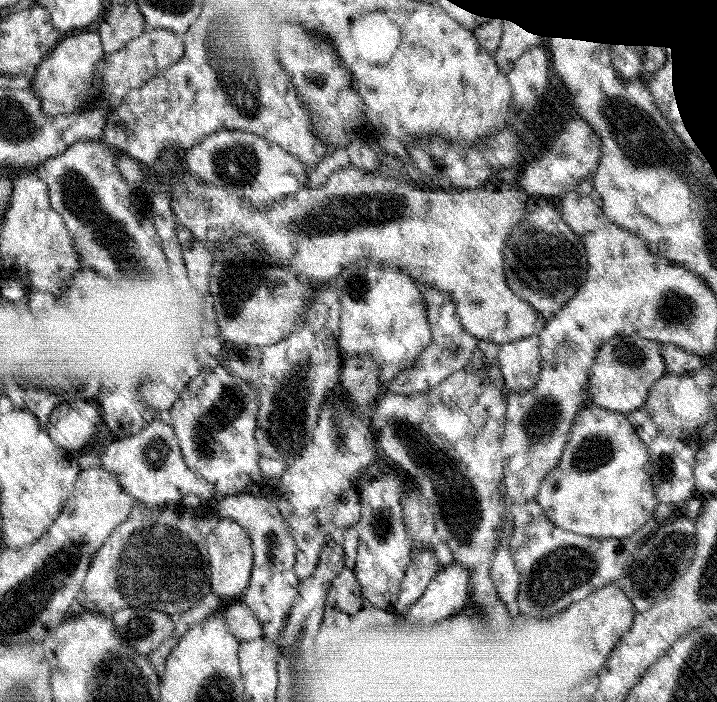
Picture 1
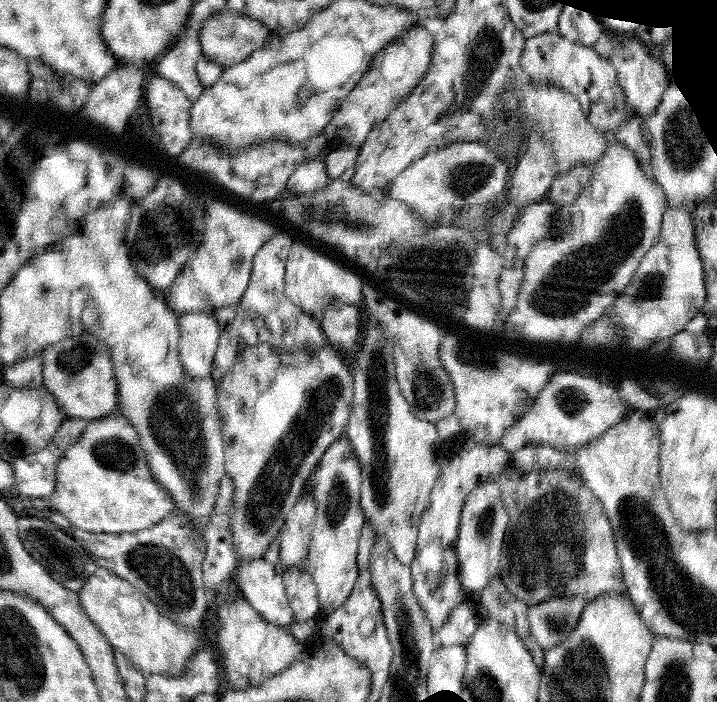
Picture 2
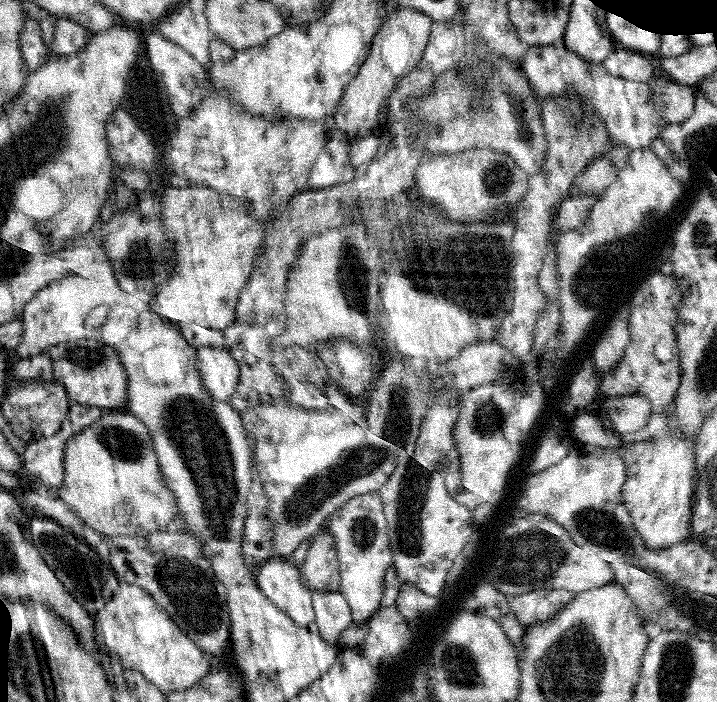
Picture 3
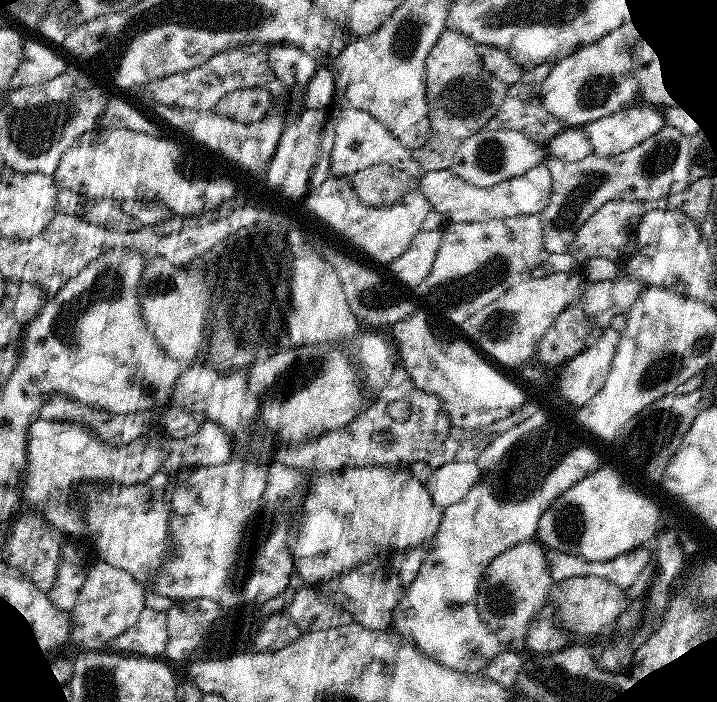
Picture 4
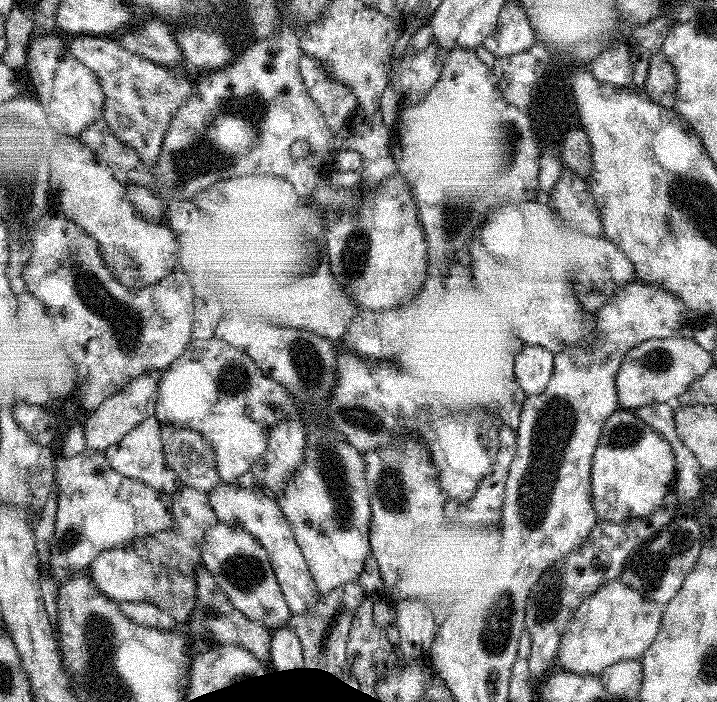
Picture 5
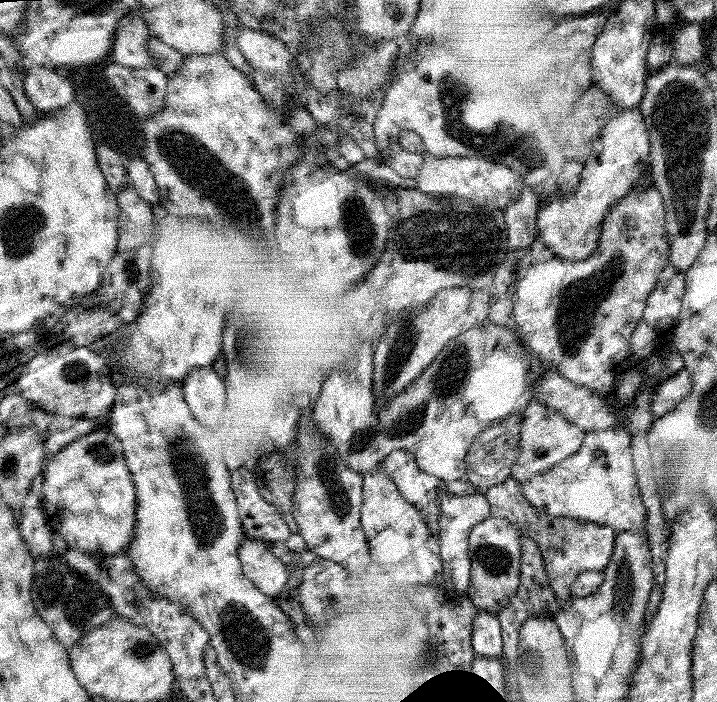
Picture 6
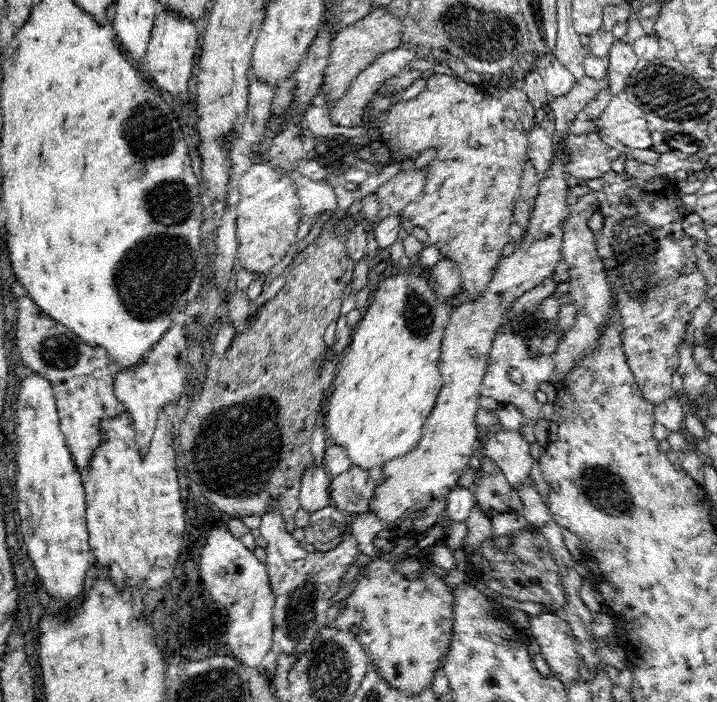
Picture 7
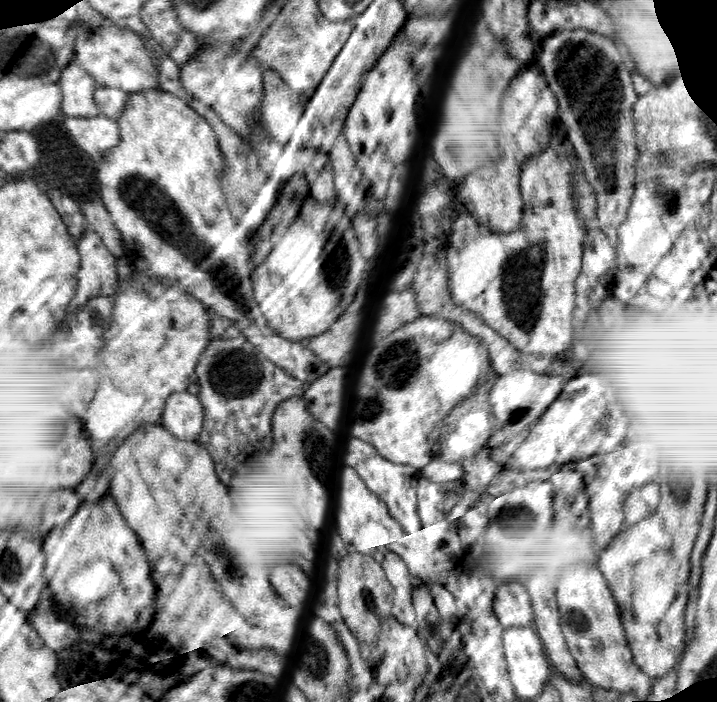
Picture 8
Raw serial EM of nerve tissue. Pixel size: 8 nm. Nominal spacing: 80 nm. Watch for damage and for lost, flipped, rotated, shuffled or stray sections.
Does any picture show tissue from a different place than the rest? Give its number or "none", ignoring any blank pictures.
7

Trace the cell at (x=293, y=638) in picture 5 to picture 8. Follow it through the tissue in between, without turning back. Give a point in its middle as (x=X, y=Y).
(x=514, y=609)

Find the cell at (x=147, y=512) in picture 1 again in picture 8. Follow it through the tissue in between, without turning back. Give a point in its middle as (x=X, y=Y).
(x=618, y=464)

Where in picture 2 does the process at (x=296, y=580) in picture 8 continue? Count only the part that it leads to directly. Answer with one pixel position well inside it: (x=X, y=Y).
(x=263, y=586)

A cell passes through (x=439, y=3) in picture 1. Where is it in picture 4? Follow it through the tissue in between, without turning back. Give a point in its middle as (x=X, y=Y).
(x=111, y=601)

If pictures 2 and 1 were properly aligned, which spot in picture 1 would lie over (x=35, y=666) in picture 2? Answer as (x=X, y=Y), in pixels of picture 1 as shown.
(x=685, y=694)

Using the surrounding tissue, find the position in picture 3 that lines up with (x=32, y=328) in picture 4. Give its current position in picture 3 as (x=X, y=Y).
(x=517, y=62)

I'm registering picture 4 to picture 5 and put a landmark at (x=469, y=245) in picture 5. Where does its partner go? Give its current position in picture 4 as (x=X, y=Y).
(x=321, y=492)

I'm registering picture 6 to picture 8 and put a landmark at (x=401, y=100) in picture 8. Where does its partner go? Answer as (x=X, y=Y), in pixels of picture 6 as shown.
(x=434, y=115)

